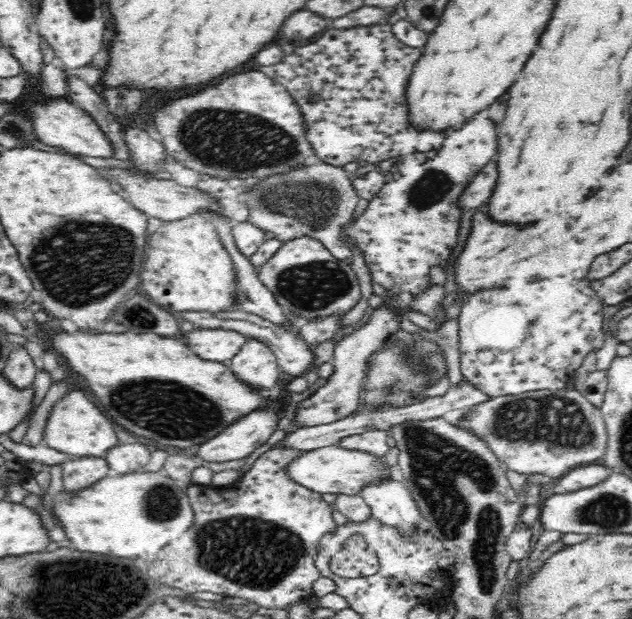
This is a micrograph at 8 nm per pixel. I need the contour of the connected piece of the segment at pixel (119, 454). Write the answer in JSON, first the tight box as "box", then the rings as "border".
{"box":[106,442,151,474],"border":[[[135,442],[120,444],[107,451],[106,461],[112,474],[129,474],[147,466],[151,451],[151,448]]]}

